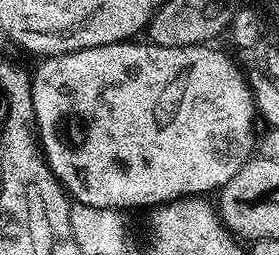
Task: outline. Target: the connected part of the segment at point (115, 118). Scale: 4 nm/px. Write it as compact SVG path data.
M126 41L124 43L108 43L98 47L88 47L82 51L68 51L66 55L51 55L40 60L41 63L31 75L33 84L33 100L35 101L35 117L37 118L37 134L41 150L45 153L45 162L53 170L53 176L76 202L83 205L95 205L99 209L126 209L125 207L145 207L152 209L172 199L201 197L205 191L216 192L224 187L244 163L249 162L255 151L255 135L253 139L253 119L258 118L254 106L253 91L250 80L227 56L216 51L213 45L199 47L159 47L152 41Z

